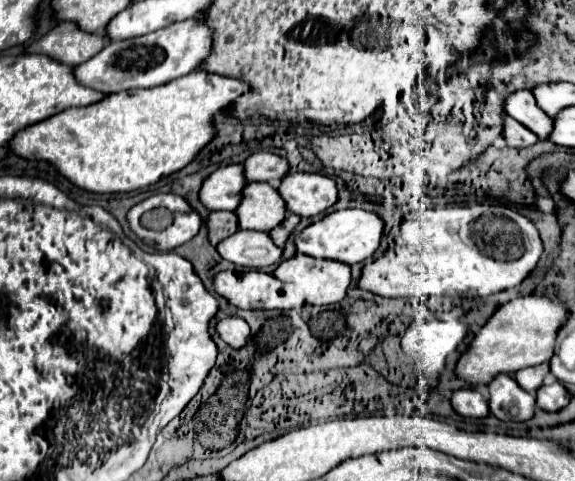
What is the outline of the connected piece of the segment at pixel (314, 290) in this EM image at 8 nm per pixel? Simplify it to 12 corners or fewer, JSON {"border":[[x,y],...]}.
{"border":[[302,253],[274,275],[302,285],[306,301],[342,301],[352,283],[346,263]]}

